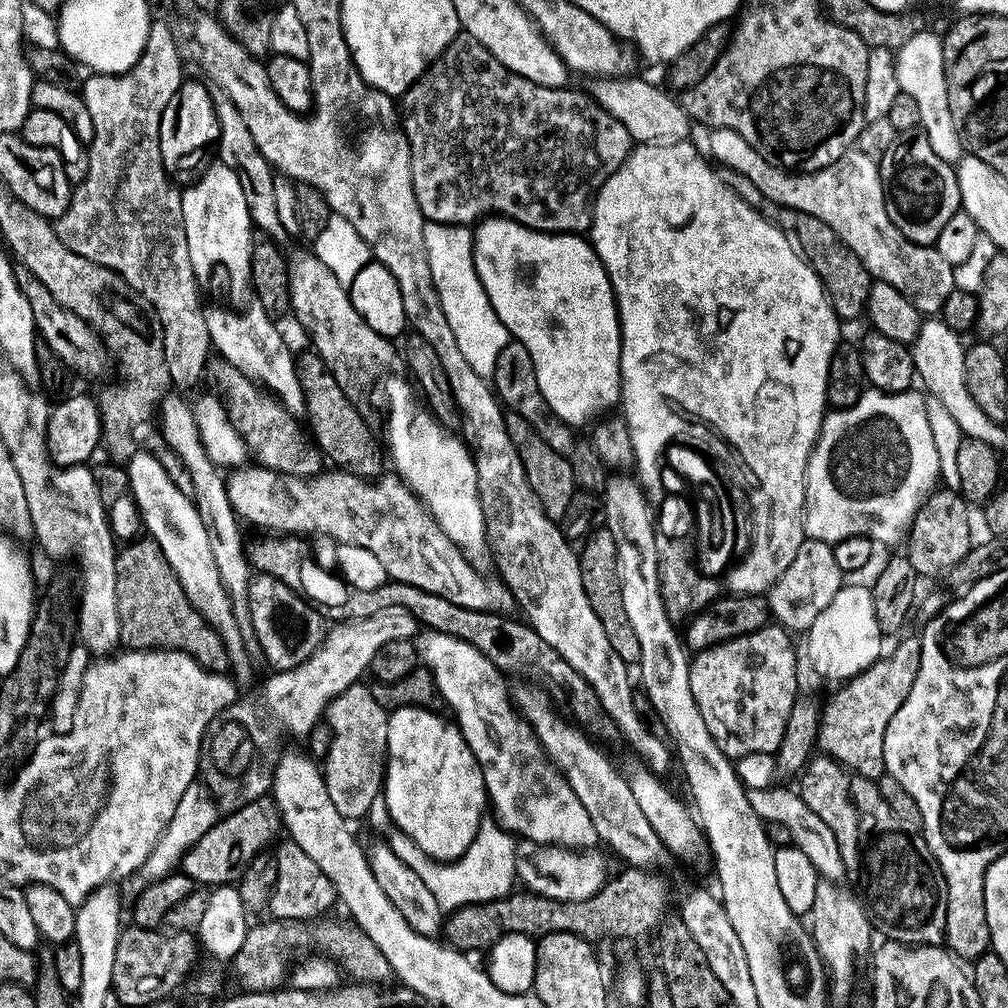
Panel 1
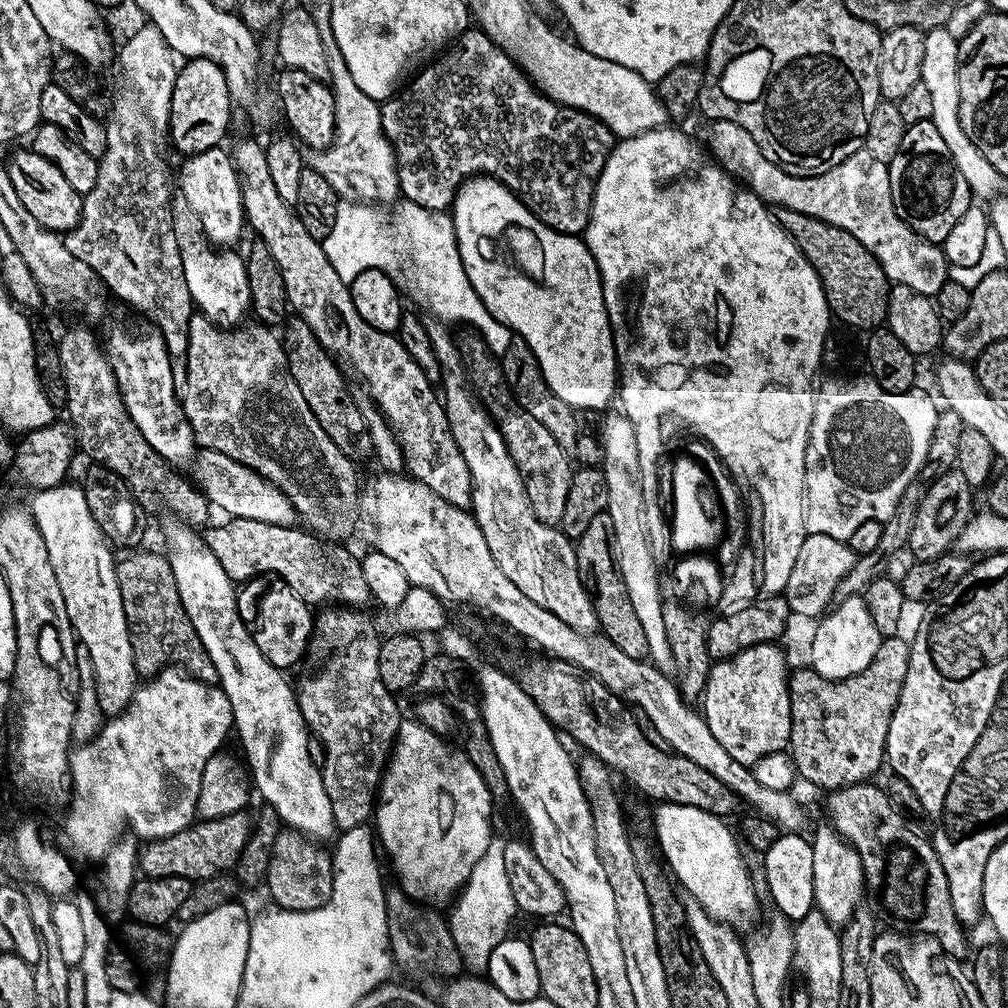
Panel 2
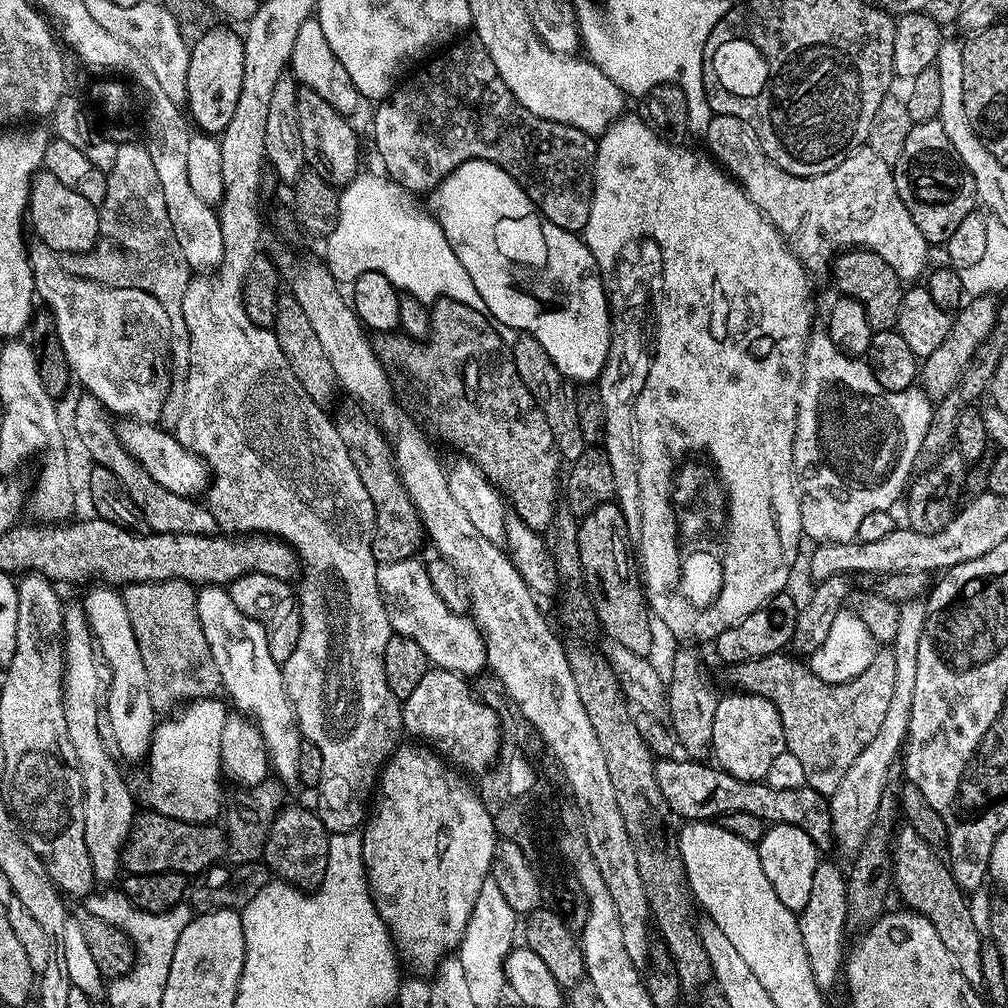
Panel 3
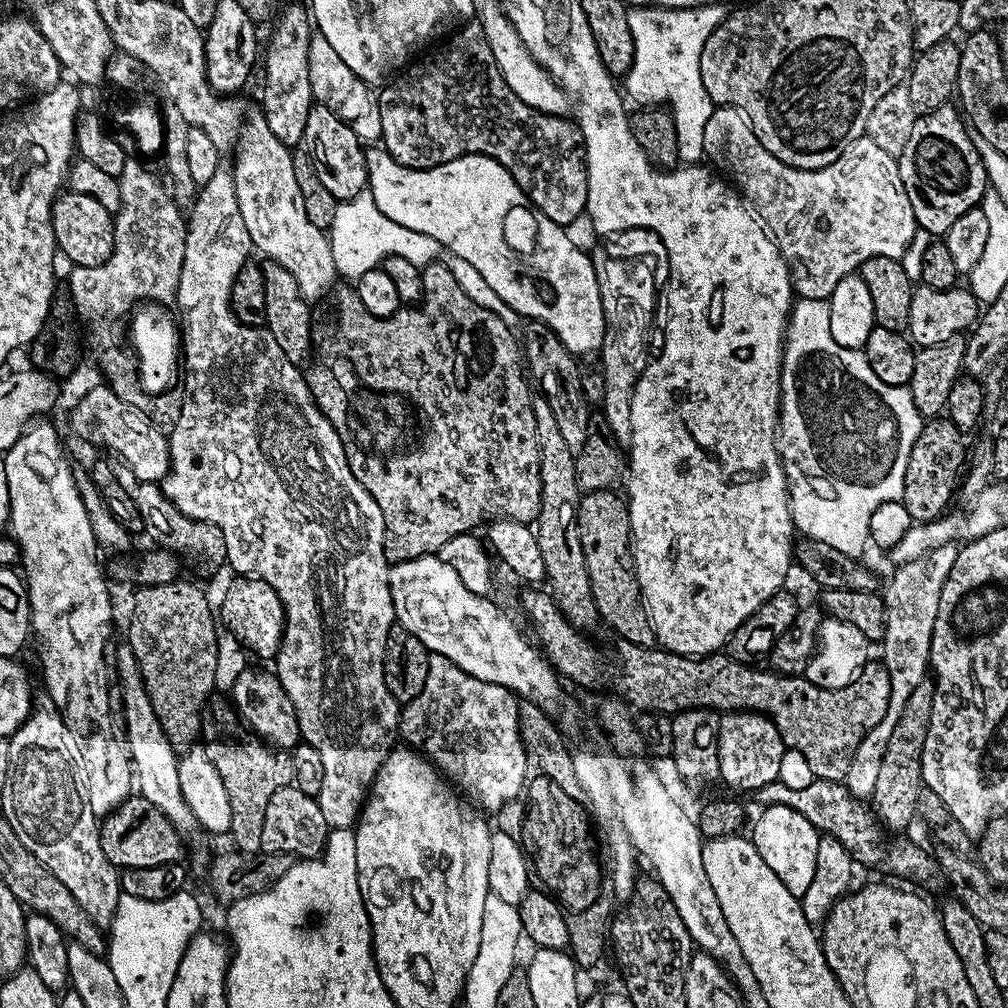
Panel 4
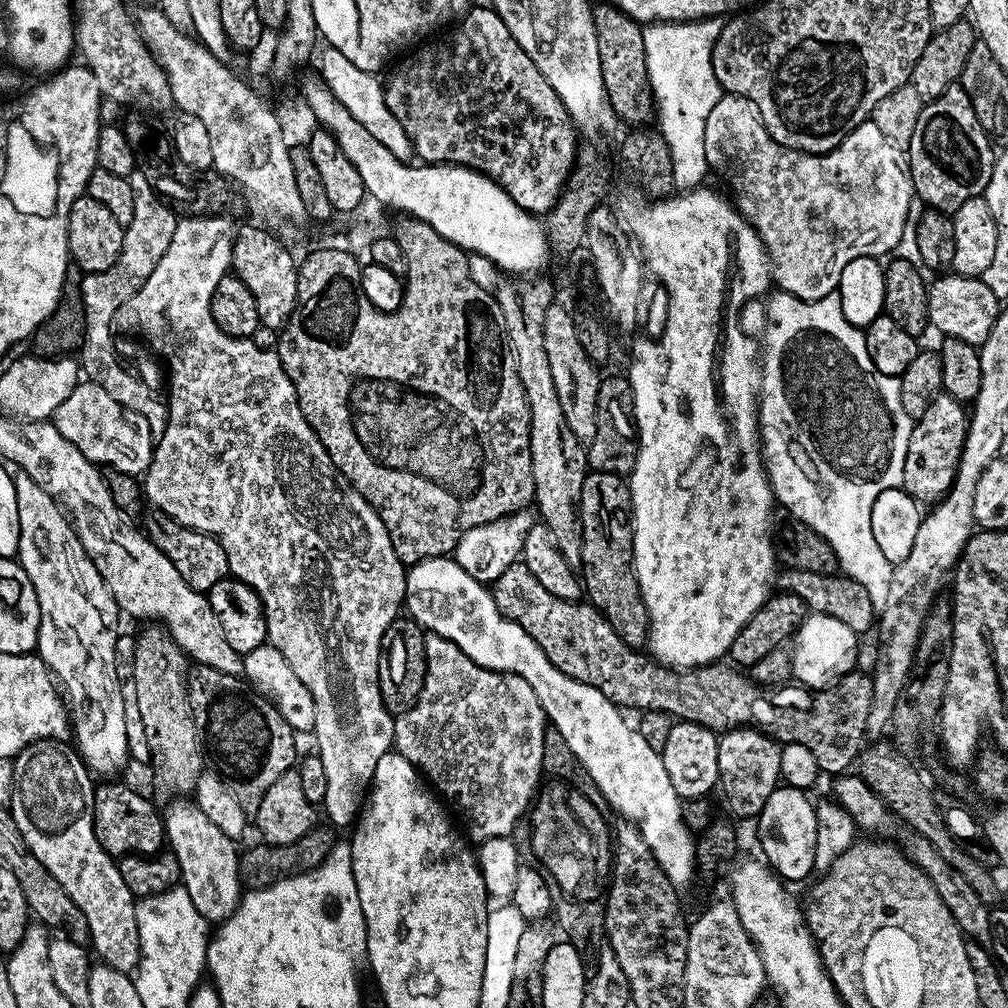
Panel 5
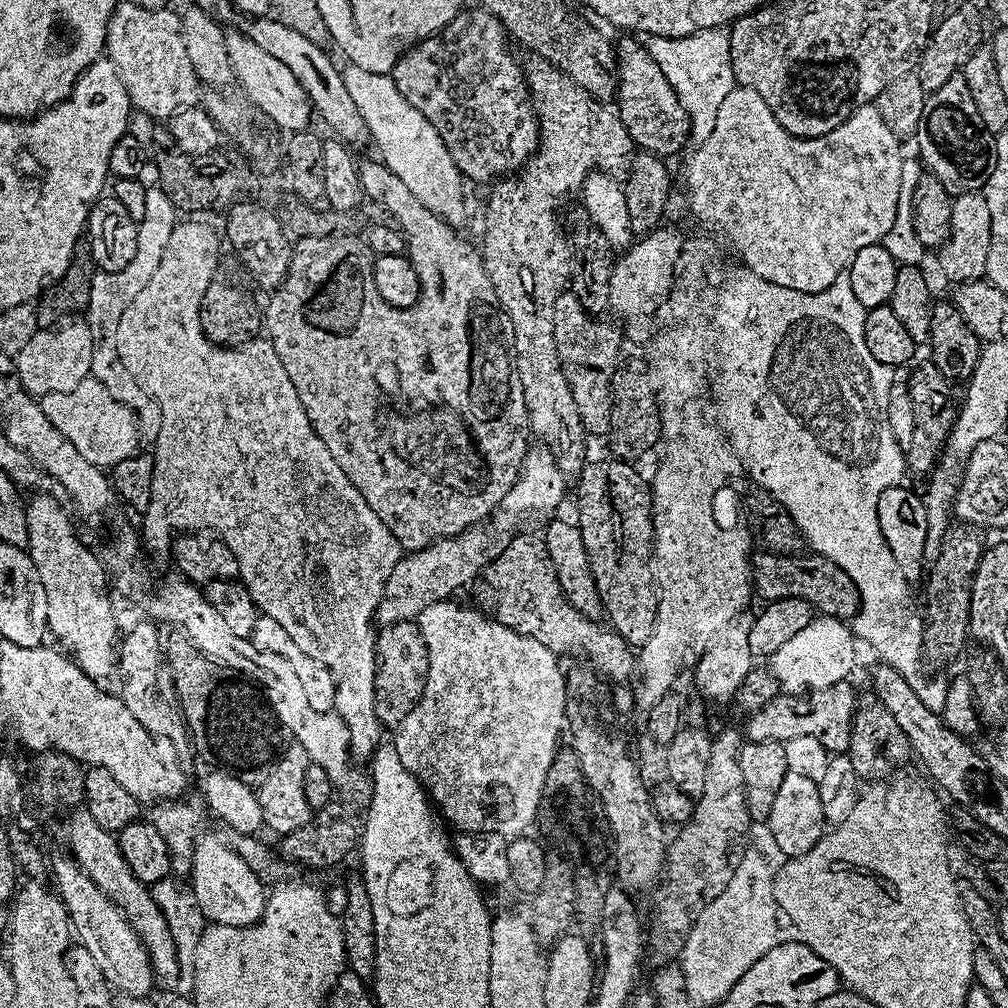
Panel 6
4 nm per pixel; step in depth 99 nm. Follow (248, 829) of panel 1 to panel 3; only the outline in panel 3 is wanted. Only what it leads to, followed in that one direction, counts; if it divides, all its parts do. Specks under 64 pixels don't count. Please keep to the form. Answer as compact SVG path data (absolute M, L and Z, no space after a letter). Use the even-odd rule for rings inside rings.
M140 810L133 816L124 847L120 850L120 862L123 871L128 874L199 874L210 865L223 861L225 856L226 832L219 823L191 824L151 810Z

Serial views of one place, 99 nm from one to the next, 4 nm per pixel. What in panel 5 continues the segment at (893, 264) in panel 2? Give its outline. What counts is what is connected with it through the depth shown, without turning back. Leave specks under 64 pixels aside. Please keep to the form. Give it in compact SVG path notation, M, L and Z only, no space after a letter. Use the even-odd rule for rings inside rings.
M724 94L714 106L714 110L710 110L710 118L706 118L706 138L704 141L706 142L706 162L709 169L713 173L717 172L732 187L733 193L731 192L731 195L734 197L734 206L752 223L768 252L768 259L771 261L770 276L779 291L789 292L803 300L826 298L826 294L839 289L842 270L846 270L846 262L854 262L854 258L862 258L863 256L884 258L892 254L887 254L887 252L892 252L899 246L900 239L904 236L904 227L908 224L908 211L912 208L912 200L914 201L912 175L908 169L907 155L895 144L892 144L890 138L886 138L886 134L882 134L882 130L878 130L878 126L871 118L858 125L834 150L824 152L821 156L794 154L789 148L783 148L778 142L774 142L774 138L770 138L766 126L760 121L760 115L754 102L741 96Z

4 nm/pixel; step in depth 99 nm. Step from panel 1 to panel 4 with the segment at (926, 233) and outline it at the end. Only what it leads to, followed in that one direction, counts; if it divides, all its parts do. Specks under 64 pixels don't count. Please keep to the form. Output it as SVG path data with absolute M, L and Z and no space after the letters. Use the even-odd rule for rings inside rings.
M951 103L925 116L917 116L914 130L910 130L910 142L906 142L898 159L902 186L906 186L906 198L910 198L916 227L921 233L929 232L932 238L947 236L950 226L954 226L966 210L977 207L989 191L988 171L976 149L973 133L961 109Z

